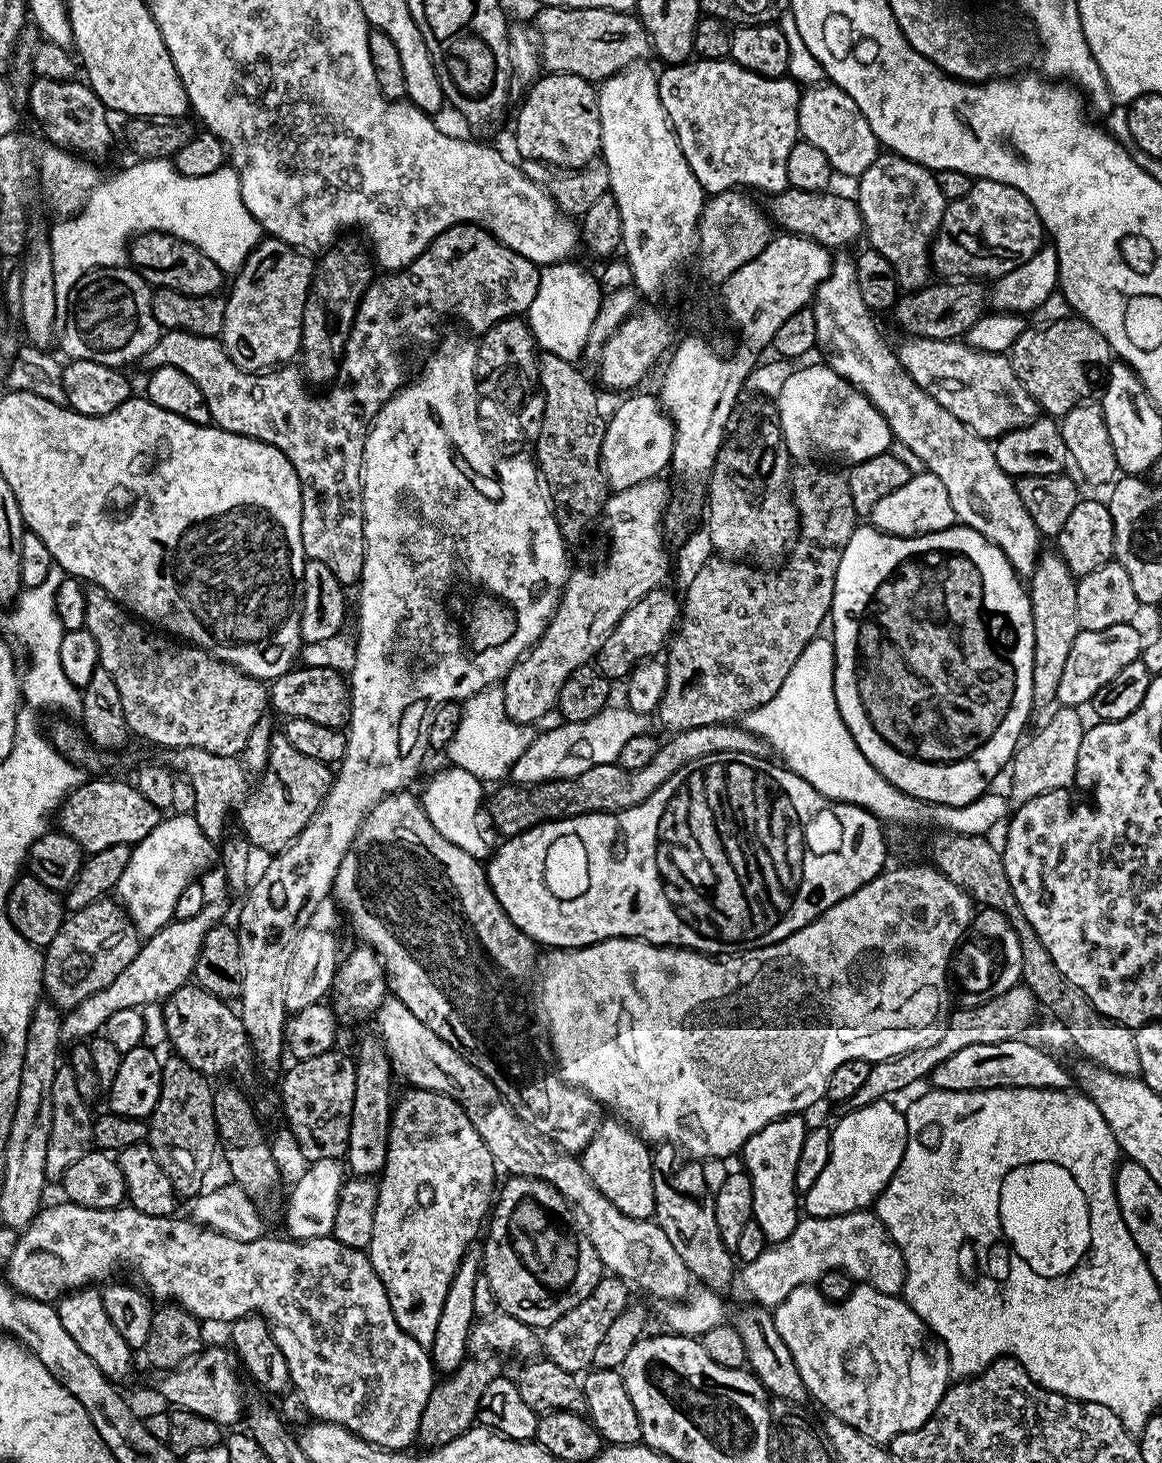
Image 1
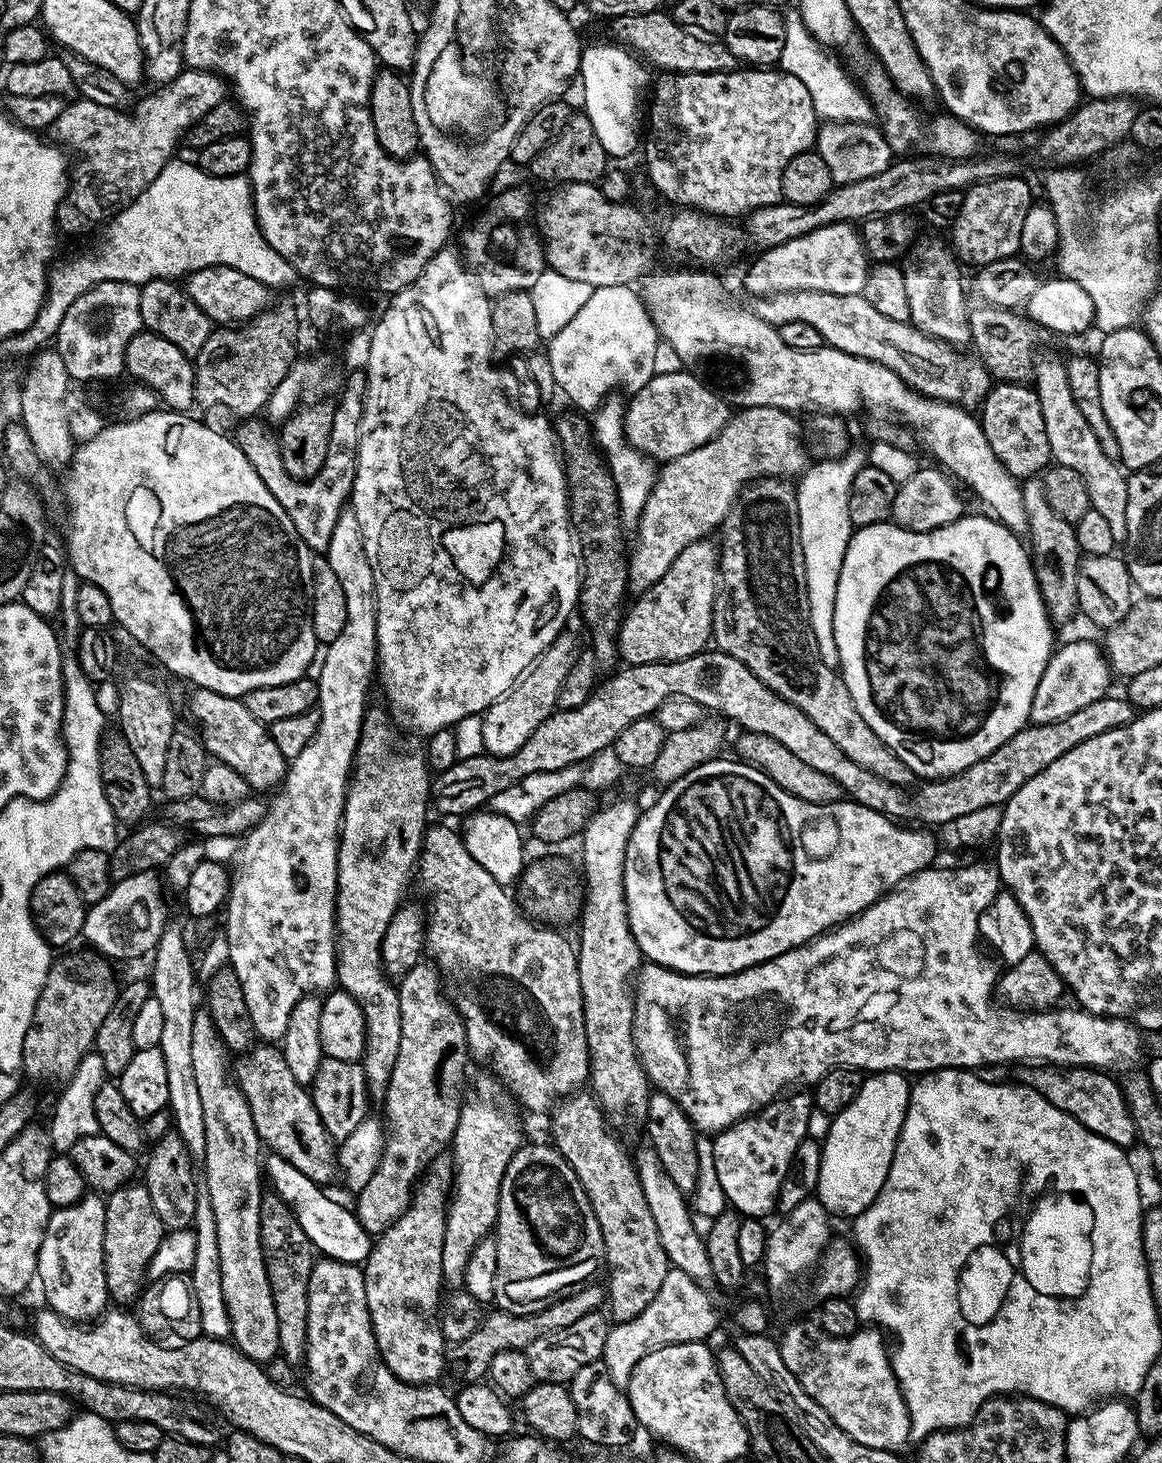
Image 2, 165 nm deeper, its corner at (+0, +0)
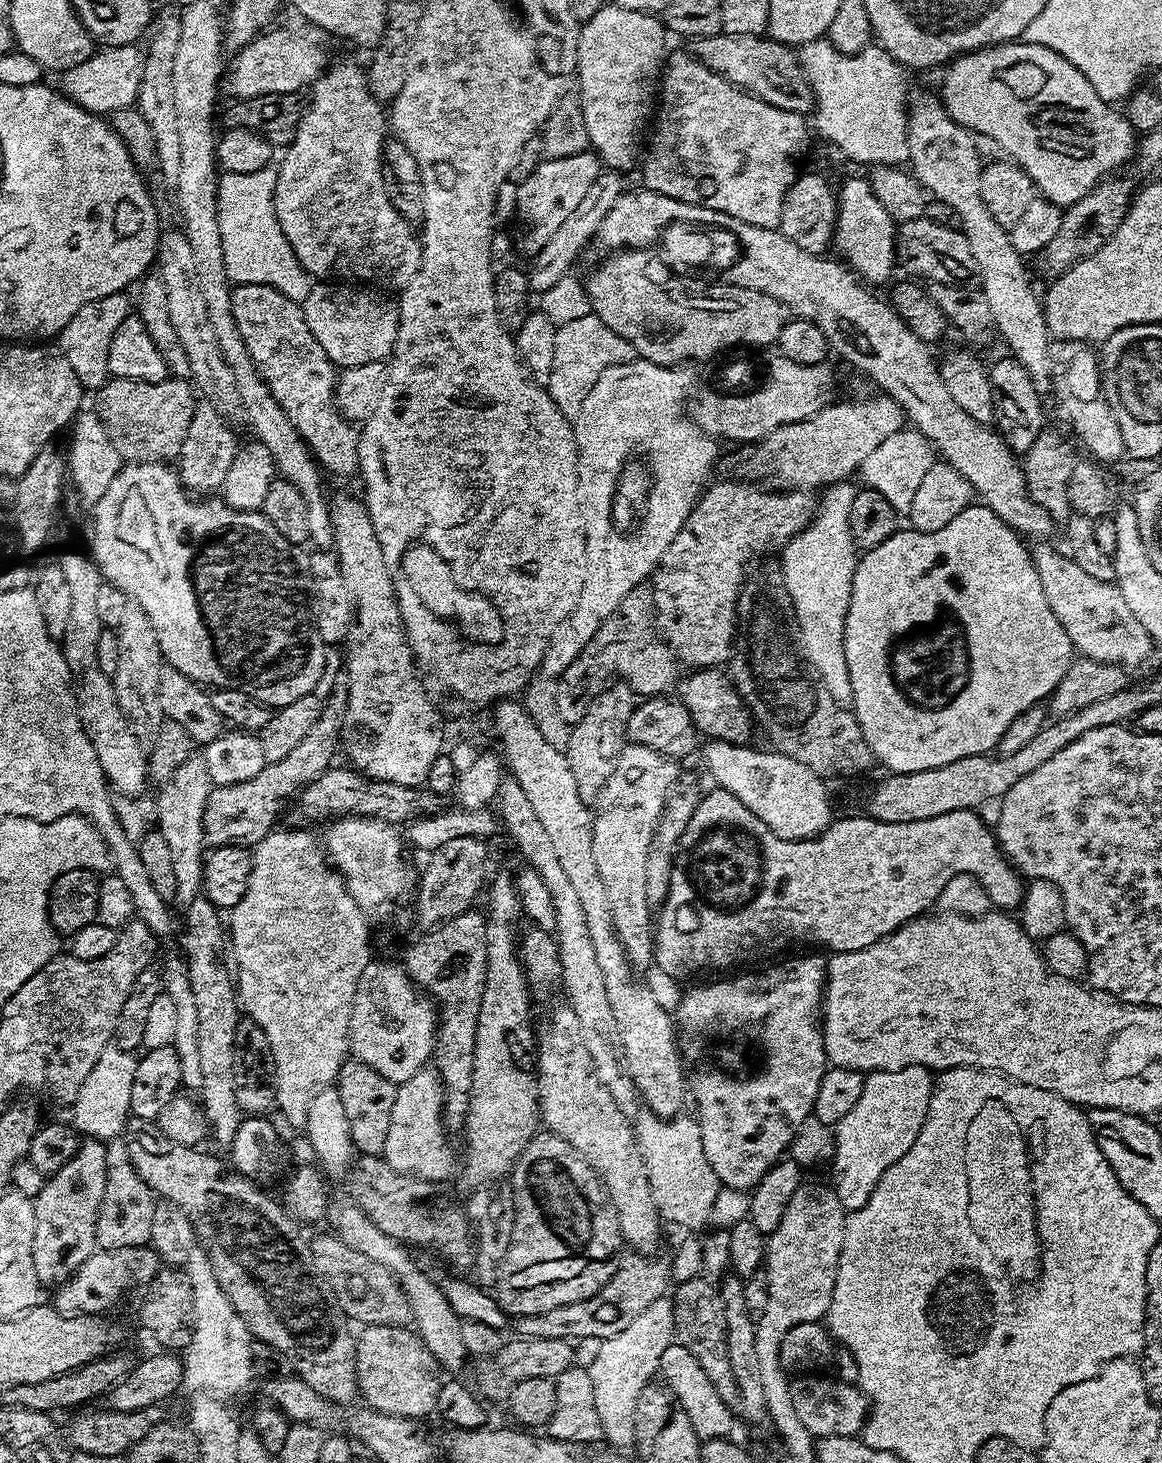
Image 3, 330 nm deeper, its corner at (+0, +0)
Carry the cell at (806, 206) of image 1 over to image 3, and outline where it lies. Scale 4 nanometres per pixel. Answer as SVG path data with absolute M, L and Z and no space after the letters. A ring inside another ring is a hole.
M923 218L919 220L911 220L910 222L906 222L897 227L896 263L901 269L904 267L905 270L908 271L905 273L911 274L913 277L919 278L921 281L934 284L963 284L968 286L971 285L980 274L980 271L978 270L978 262L974 259L974 254L971 252L970 246L967 244L966 238L960 233L959 228L949 228L947 224L930 222Z

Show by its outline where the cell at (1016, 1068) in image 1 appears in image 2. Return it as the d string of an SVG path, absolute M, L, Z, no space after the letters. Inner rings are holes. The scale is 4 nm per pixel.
M1063 1064L1020 1066L1015 1072L1015 1079L1025 1088L1033 1088L1035 1092L1042 1094L1046 1102L1058 1106L1058 1110L1082 1122L1086 1130L1114 1142L1125 1150L1131 1149L1132 1143L1137 1143L1134 1118L1130 1114L1130 1106L1126 1106L1121 1081L1115 1075L1095 1068L1070 1068Z

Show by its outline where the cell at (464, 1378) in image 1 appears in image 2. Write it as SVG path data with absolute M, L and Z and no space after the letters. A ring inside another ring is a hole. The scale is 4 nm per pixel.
M599 1283L587 1284L578 1294L562 1298L542 1310L529 1316L519 1316L509 1312L493 1311L493 1316L485 1315L480 1325L470 1334L470 1338L451 1345L446 1352L446 1360L450 1372L464 1384L475 1384L483 1381L488 1375L488 1367L494 1354L502 1354L502 1350L527 1350L530 1342L542 1338L546 1334L554 1334L554 1330L563 1330L565 1326L574 1326L578 1318L586 1318L586 1314L603 1309L606 1304L606 1292Z

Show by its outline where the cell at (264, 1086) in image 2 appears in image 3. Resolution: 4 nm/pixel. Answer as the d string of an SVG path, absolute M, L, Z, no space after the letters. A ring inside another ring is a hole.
M361 1155L355 1161L351 1172L351 1203L360 1208L366 1218L374 1226L378 1226L382 1233L404 1246L421 1244L424 1248L433 1247L458 1268L471 1269L475 1265L471 1224L465 1211L458 1210L450 1204L438 1209L428 1204L428 1195L433 1188L429 1181L407 1172L394 1170L380 1156Z

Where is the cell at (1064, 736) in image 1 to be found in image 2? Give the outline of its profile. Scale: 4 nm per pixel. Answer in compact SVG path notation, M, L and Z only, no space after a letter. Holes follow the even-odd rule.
M968 864L965 868L936 867L929 866L914 873L900 887L893 888L887 896L882 896L873 902L865 912L860 912L852 919L844 921L840 927L825 932L823 936L817 936L809 944L798 946L786 954L778 954L778 958L767 960L758 966L750 966L738 974L687 976L664 968L661 964L645 963L634 980L637 1005L665 1004L668 1007L668 1016L664 1012L644 1012L644 1010L636 1013L636 1049L640 1055L644 1073L648 1075L649 1085L655 1091L670 1094L670 1098L674 1098L674 1102L682 1106L692 1125L701 1133L715 1134L731 1124L737 1124L744 1117L759 1112L761 1108L777 1099L783 1093L780 1092L783 1088L790 1087L792 1083L815 1085L816 1081L821 1080L831 1068L858 1068L868 1074L890 1071L923 1074L936 1072L939 1068L980 1070L983 1064L1012 1064L1011 1066L1063 1064L1070 1068L1111 1070L1116 1074L1124 1074L1135 1069L1132 1067L1139 1062L1140 1055L1144 1052L1144 1044L1140 1041L1141 1029L1129 1021L1096 1016L1093 1012L1086 1012L1079 1006L1071 1006L1072 1008L1060 1006L1047 1012L1022 1012L994 1002L998 972L976 953L976 935L980 932L980 924L982 928L982 917L991 909L994 898L1002 890L1000 874L995 867L988 865L987 868L984 864Z

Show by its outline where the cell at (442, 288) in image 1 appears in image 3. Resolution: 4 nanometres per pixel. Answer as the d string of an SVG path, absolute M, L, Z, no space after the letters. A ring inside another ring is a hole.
M595 151L574 154L570 158L544 158L539 166L519 181L516 188L516 212L528 229L520 236L520 248L532 258L546 246L555 230L581 203L587 192L602 173L602 161Z

